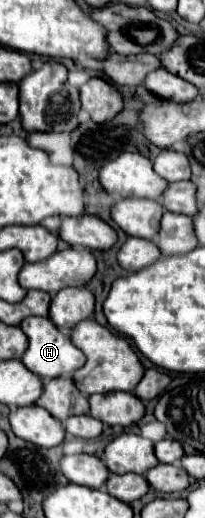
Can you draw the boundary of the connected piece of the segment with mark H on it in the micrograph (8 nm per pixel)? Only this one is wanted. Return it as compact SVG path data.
M29 317L23 319L23 323L19 325L23 329L23 333L29 339L29 349L23 355L23 365L33 371L35 375L43 377L43 379L53 379L53 377L65 377L65 375L73 375L77 369L81 369L85 365L85 355L83 351L79 351L71 337L61 333L51 319L47 317Z

